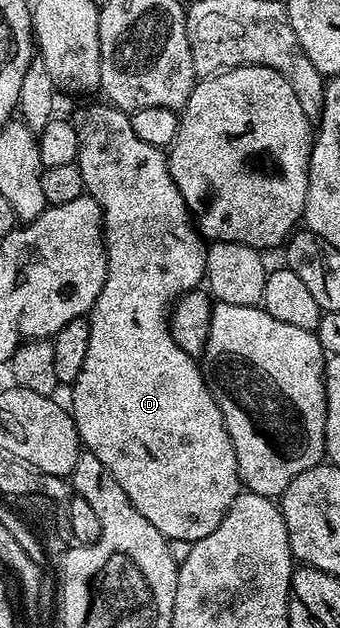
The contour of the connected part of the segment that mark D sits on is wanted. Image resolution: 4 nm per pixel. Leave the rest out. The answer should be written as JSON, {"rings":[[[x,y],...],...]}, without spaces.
{"rings":[[[111,103],[104,105],[84,105],[76,114],[71,114],[72,126],[78,131],[78,155],[76,164],[82,171],[84,180],[84,191],[87,196],[92,197],[98,203],[98,207],[104,216],[104,247],[108,254],[108,274],[102,283],[102,291],[94,303],[92,312],[87,314],[86,320],[90,327],[90,343],[86,351],[86,359],[82,363],[82,371],[78,371],[78,379],[72,382],[70,392],[72,392],[72,405],[70,412],[76,430],[80,436],[81,446],[87,452],[94,455],[94,459],[102,462],[102,467],[118,479],[122,491],[142,511],[143,517],[150,519],[154,527],[162,536],[167,537],[169,542],[176,540],[186,540],[189,542],[201,541],[222,523],[226,511],[234,503],[234,499],[242,492],[240,483],[240,472],[238,463],[234,455],[234,447],[230,443],[230,435],[226,431],[226,423],[218,403],[212,398],[212,392],[208,390],[208,382],[204,380],[204,374],[197,358],[186,355],[178,343],[174,343],[174,335],[168,326],[168,319],[172,312],[172,306],[176,304],[176,299],[184,293],[197,288],[204,281],[204,268],[206,267],[205,238],[202,236],[192,212],[188,209],[188,204],[182,199],[178,187],[168,170],[168,159],[163,149],[150,147],[150,143],[142,143],[138,135],[134,135],[134,127],[130,127],[130,116],[125,110],[117,109]]]}

